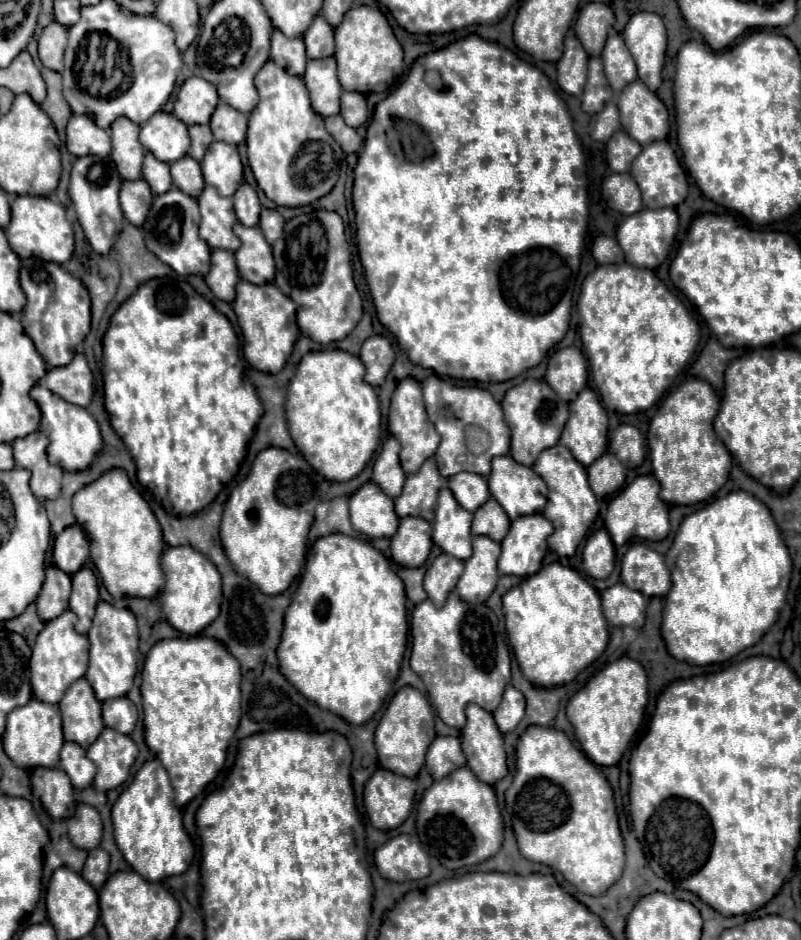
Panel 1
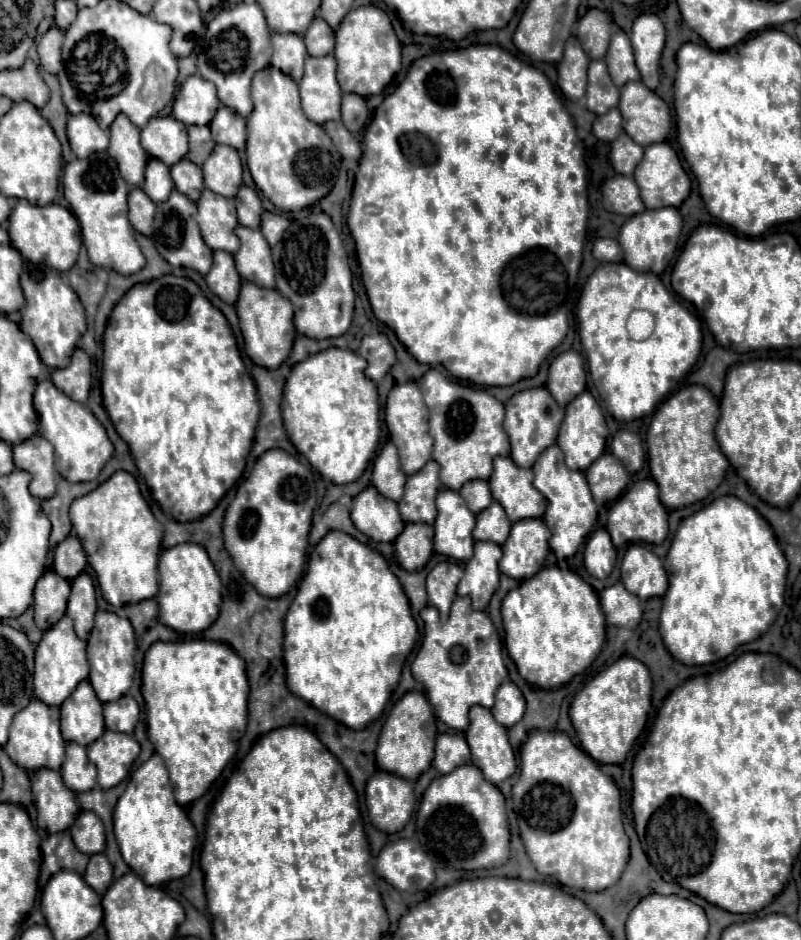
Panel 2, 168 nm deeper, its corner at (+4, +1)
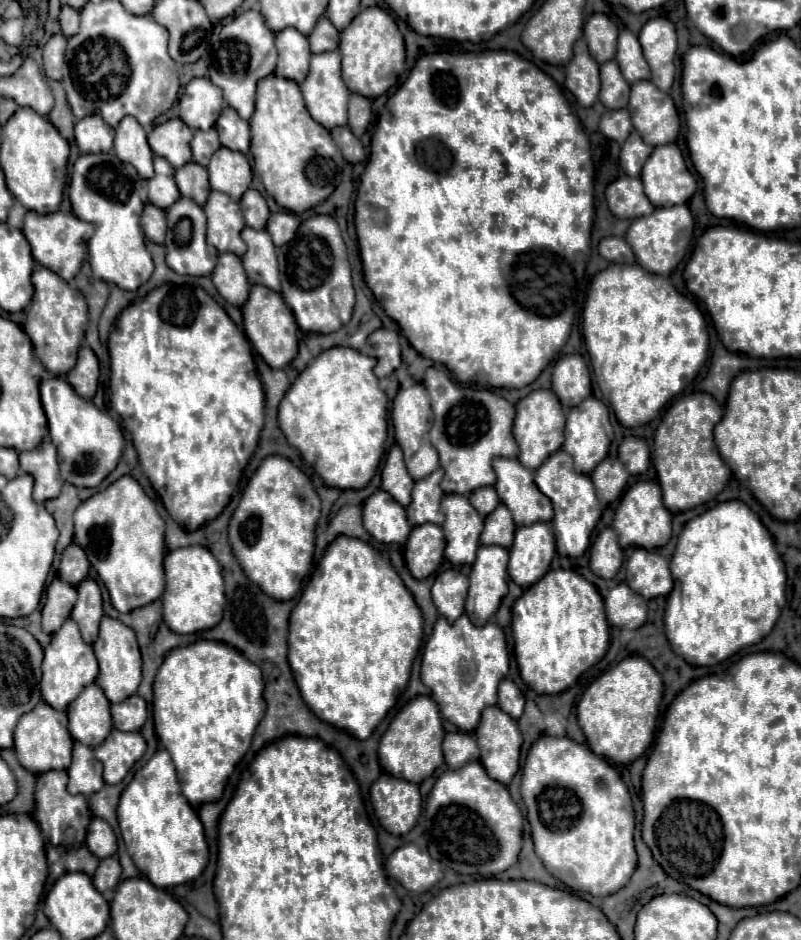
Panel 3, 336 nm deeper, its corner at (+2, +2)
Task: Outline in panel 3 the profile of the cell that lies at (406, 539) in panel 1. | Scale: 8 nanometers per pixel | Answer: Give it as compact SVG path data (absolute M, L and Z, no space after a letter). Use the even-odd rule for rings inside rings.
M421 524L411 530L411 538L405 546L405 562L415 578L427 578L443 560L445 538L439 526Z

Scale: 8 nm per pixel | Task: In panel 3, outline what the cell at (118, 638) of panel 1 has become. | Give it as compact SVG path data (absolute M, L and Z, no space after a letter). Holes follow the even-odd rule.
M103 616L99 624L99 638L93 642L93 650L99 662L99 676L95 684L101 686L109 702L123 702L125 698L135 694L141 682L141 652L137 646L135 632L129 626L125 626L121 620Z

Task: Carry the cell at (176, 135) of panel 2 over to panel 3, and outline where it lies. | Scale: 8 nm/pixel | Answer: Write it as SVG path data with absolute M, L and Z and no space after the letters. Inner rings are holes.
M171 118L163 124L157 124L149 134L149 146L157 156L163 156L171 162L171 166L179 168L191 160L189 142L193 138L193 130L179 118Z

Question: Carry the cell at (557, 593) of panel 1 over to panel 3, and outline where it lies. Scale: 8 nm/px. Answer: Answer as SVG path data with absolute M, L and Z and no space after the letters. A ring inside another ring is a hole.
M571 570L547 572L515 600L511 616L521 678L537 694L559 694L567 690L607 652L609 624L603 598L591 582Z

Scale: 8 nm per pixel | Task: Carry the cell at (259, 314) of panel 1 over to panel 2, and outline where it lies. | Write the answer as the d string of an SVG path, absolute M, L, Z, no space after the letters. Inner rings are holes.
M245 281L235 309L239 315L239 329L245 341L245 353L251 357L253 363L267 369L277 369L289 357L295 341L293 305L289 303L289 299L285 299L275 289L263 289L255 283Z

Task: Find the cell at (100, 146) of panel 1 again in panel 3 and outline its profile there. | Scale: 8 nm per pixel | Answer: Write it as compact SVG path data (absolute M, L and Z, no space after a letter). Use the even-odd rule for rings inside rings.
M97 114L77 120L75 142L81 152L109 152L113 148L113 128L107 126Z

